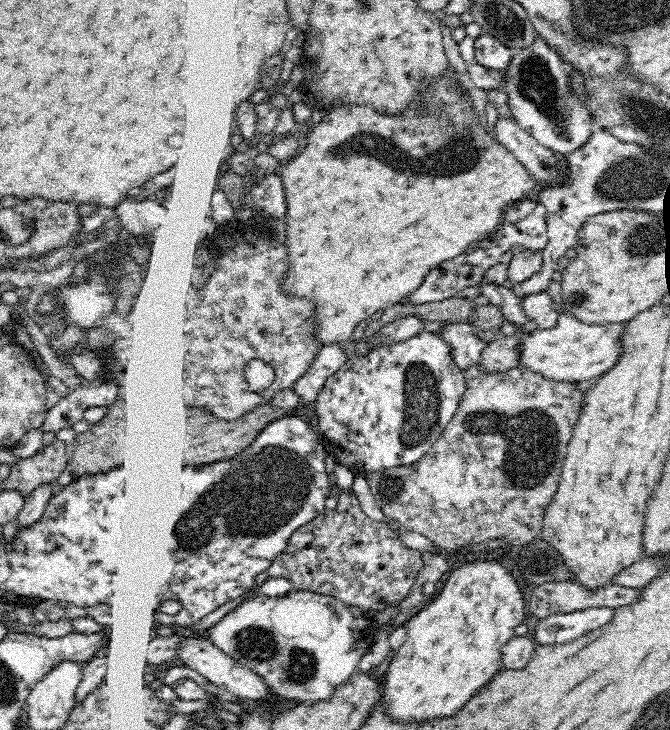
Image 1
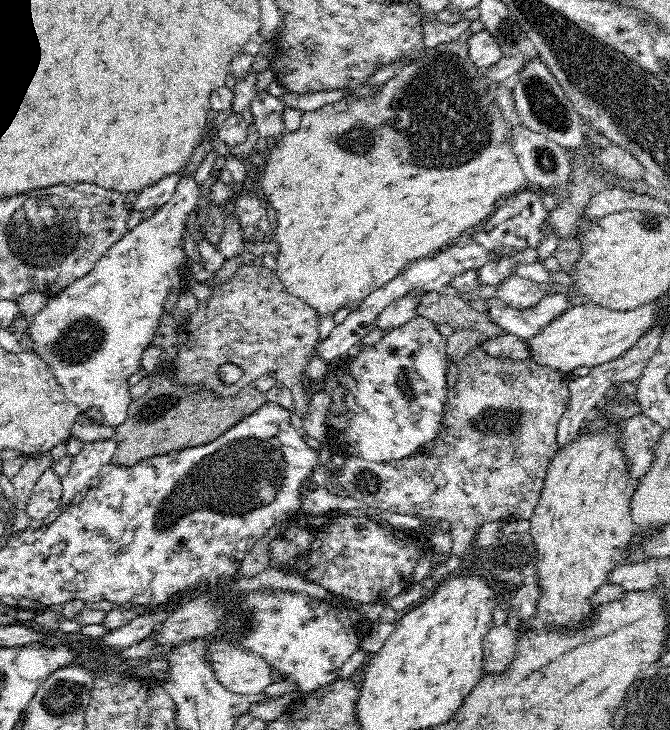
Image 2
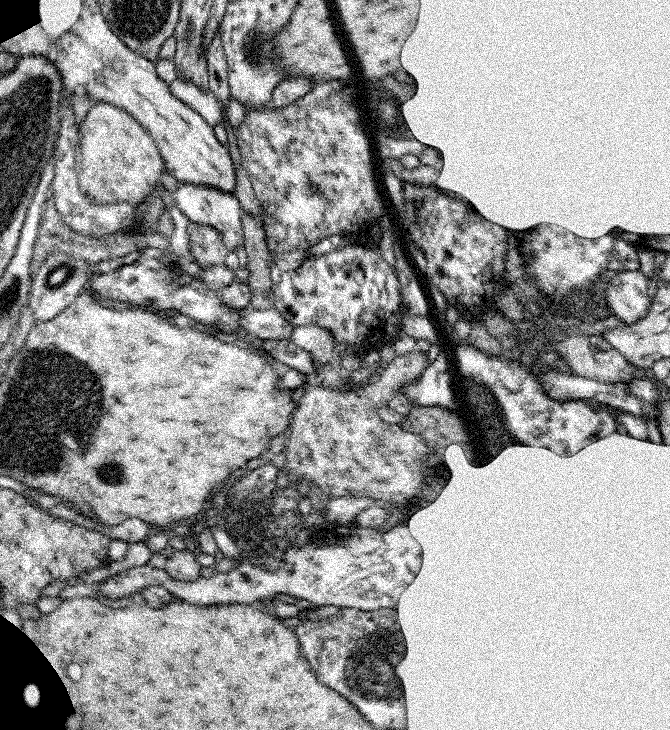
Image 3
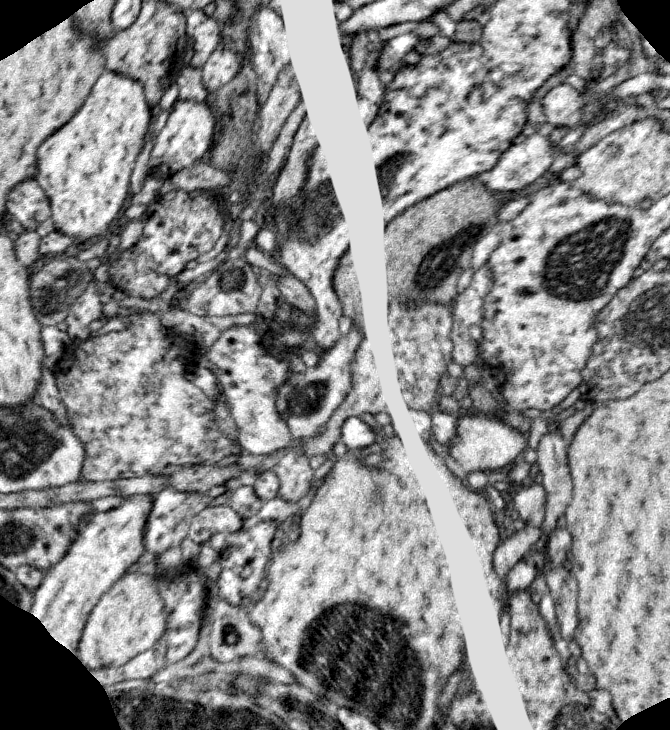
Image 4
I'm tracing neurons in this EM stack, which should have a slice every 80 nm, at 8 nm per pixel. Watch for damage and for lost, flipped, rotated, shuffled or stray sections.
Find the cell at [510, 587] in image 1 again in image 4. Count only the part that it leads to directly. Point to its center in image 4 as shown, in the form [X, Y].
[90, 158]

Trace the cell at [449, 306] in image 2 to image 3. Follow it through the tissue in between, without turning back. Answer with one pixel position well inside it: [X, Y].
[263, 295]

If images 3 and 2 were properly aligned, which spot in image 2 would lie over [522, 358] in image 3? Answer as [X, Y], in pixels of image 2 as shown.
[249, 547]

